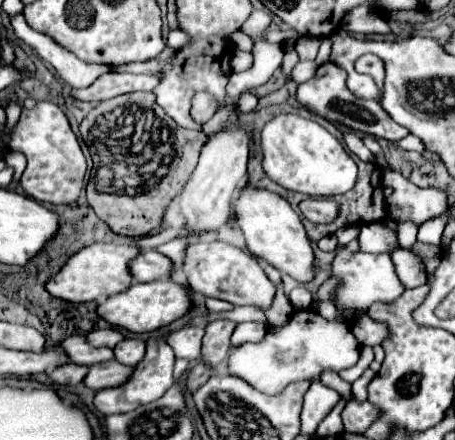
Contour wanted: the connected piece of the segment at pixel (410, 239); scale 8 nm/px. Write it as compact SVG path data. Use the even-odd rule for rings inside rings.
M398 222L397 227L397 239L401 248L410 249L417 240L417 227L411 222Z

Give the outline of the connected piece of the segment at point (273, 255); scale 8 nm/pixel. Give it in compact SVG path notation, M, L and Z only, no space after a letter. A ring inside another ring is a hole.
M242 185L234 203L234 213L238 219L238 227L242 229L246 237L248 251L270 265L274 265L278 271L288 273L300 283L310 283L314 273L314 251L310 247L310 239L306 235L306 229L298 217L298 213L290 207L290 203L268 189L262 187L250 187Z

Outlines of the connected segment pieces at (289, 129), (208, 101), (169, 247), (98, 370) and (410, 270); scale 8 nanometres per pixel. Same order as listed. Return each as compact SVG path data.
M278 115L262 129L264 171L278 185L310 197L334 197L356 183L356 163L344 145L322 125L298 115Z
M198 93L192 99L192 117L196 123L204 125L218 111L218 101L210 93Z
M174 239L174 241L168 241L168 243L158 245L158 251L162 255L170 257L174 261L174 267L180 267L182 265L182 259L184 259L186 245L188 245L188 239Z
M112 359L106 363L92 365L82 383L94 391L100 391L106 387L118 387L118 385L126 383L130 375L132 375L132 367L120 365L116 359Z
M392 253L396 275L406 289L424 285L424 265L414 253Z

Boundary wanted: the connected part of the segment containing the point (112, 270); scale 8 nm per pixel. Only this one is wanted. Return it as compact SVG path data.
M94 243L90 247L80 249L76 255L72 255L62 271L52 277L46 285L46 289L64 301L72 303L84 303L84 301L98 301L106 299L110 295L122 293L132 285L132 275L130 275L130 261L138 257L142 249L138 245L118 245L118 243Z

